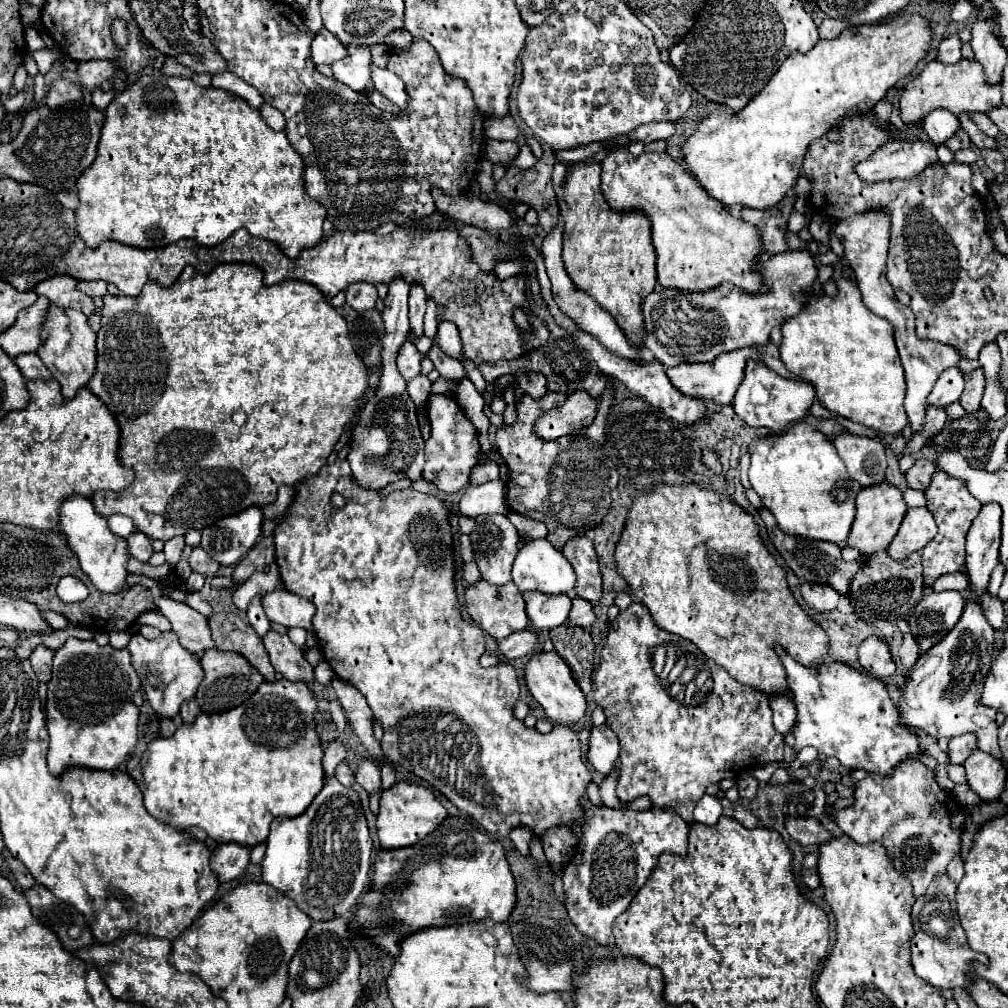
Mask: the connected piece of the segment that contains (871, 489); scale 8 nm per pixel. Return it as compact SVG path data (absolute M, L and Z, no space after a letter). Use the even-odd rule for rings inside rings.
M885 481L875 483L875 485L869 485L869 487L861 489L855 498L855 504L855 523L853 523L853 529L849 533L847 545L857 547L863 555L875 553L879 549L887 549L889 543L893 541L893 537L897 535L899 525L903 521L903 515L907 511L907 505L903 501L901 491L897 487L885 483Z

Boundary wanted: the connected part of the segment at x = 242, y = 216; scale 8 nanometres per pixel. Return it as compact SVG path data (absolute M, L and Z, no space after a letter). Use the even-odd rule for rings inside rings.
M159 71L153 75L145 75L127 89L123 89L105 109L105 125L101 131L101 141L97 147L97 159L93 161L93 167L89 171L81 173L81 179L77 179L75 189L79 195L79 207L75 211L77 217L77 231L81 233L81 239L89 247L97 247L105 239L115 239L123 245L131 245L137 249L157 249L157 247L167 247L169 243L177 243L179 239L195 239L203 247L215 247L223 243L233 231L237 229L247 229L253 237L263 237L281 251L289 255L289 259L297 257L303 249L315 247L321 241L323 235L323 221L325 221L325 207L311 199L305 193L305 183L303 183L303 159L299 159L299 153L291 147L287 141L287 135L283 131L273 131L267 127L259 115L257 109L249 107L249 103L241 97L231 95L225 89L215 89L215 87L199 87L191 79L183 77L165 77Z

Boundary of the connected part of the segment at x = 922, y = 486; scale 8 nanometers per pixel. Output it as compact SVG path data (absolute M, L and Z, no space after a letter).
M917 459L915 465L907 471L907 485L917 491L925 491L931 483L933 473L937 471L935 463L929 459Z

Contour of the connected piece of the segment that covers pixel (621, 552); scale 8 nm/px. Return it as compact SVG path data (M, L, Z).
M655 485L651 493L639 493L629 507L625 529L615 547L617 573L627 581L633 597L641 601L653 621L683 639L695 643L733 679L751 685L765 695L787 691L785 669L773 645L783 645L803 665L819 665L829 651L827 633L813 623L793 599L785 571L775 563L759 537L755 519L731 497L717 495L707 487Z

